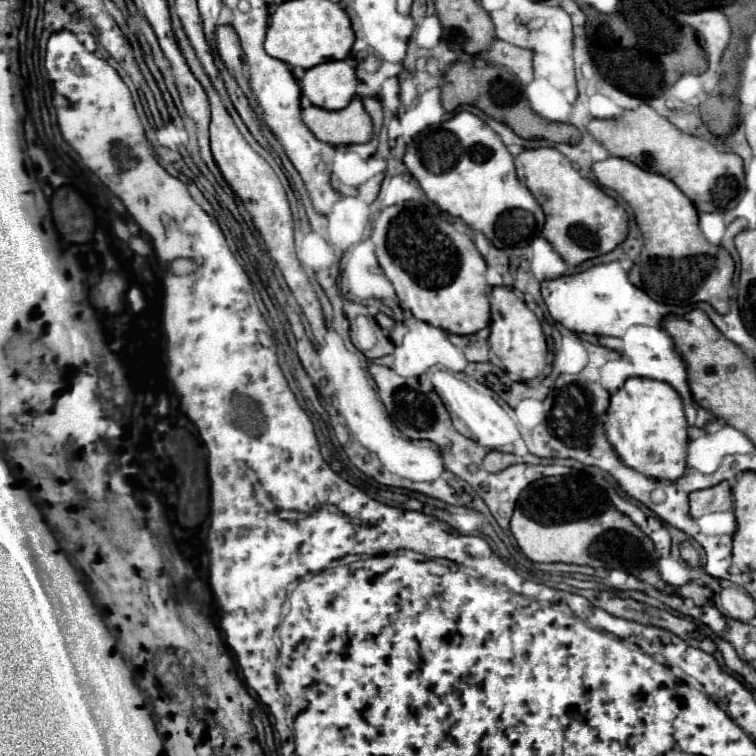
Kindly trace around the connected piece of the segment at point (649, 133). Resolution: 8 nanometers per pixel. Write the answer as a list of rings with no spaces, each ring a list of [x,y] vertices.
[[[642,104],[634,110],[624,110],[618,118],[590,120],[588,132],[608,150],[608,154],[626,158],[648,172],[656,172],[672,180],[700,212],[726,212],[732,208],[732,196],[734,206],[742,196],[744,170],[740,176],[742,158],[738,154],[718,152],[708,140],[680,132],[648,104]]]

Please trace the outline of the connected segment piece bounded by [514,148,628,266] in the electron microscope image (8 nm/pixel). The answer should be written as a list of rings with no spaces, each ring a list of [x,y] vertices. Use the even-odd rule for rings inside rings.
[[[530,148],[516,158],[516,170],[520,182],[540,202],[546,224],[542,236],[554,246],[554,250],[566,260],[566,264],[578,266],[584,260],[596,258],[614,250],[626,238],[626,212],[618,202],[606,196],[592,180],[582,178],[556,148]]]

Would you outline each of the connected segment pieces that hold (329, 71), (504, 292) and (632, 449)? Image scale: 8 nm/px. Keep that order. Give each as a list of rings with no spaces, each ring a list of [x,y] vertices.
[[[328,60],[306,70],[300,80],[302,94],[318,108],[340,110],[350,104],[356,94],[358,78],[354,66],[346,60]]]
[[[500,286],[492,288],[490,304],[492,304],[492,324],[490,324],[488,344],[490,344],[490,350],[500,358],[502,368],[516,380],[532,380],[540,376],[546,368],[548,348],[546,348],[546,338],[542,334],[542,326],[536,314],[528,310],[526,302],[520,296]]]
[[[628,378],[622,388],[612,392],[606,410],[606,438],[622,462],[656,480],[678,480],[686,472],[688,424],[680,394],[660,380]]]

